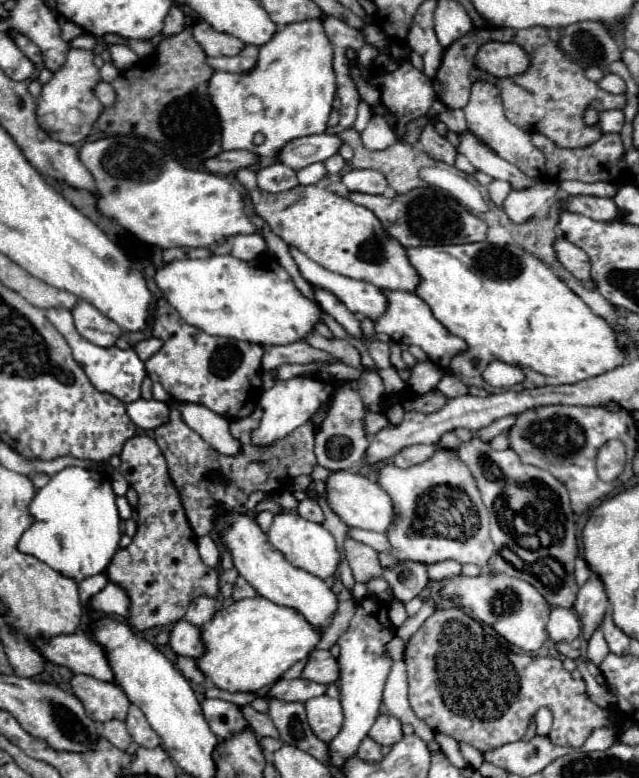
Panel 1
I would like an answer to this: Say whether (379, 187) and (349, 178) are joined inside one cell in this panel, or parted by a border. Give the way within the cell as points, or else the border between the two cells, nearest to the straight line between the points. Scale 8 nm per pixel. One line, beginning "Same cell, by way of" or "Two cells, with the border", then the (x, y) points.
Same cell, by way of (357, 177)

